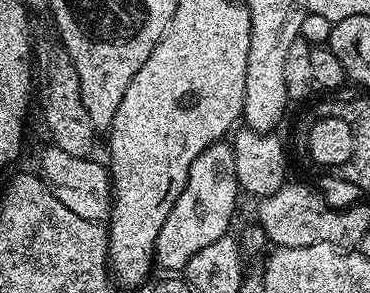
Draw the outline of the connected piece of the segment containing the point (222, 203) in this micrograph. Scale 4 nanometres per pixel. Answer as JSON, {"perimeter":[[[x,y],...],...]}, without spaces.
{"perimeter":[[[220,141],[209,146],[193,161],[185,189],[181,197],[169,209],[165,225],[157,235],[155,242],[155,263],[163,266],[167,273],[175,273],[186,268],[193,253],[201,253],[205,245],[213,245],[218,239],[228,234],[227,226],[231,223],[231,214],[235,211],[235,202],[241,198],[237,181],[237,161],[235,148],[230,142]]]}

